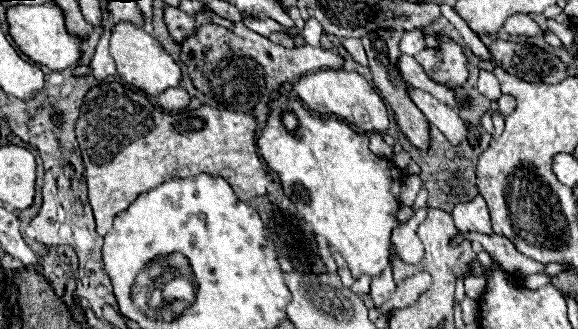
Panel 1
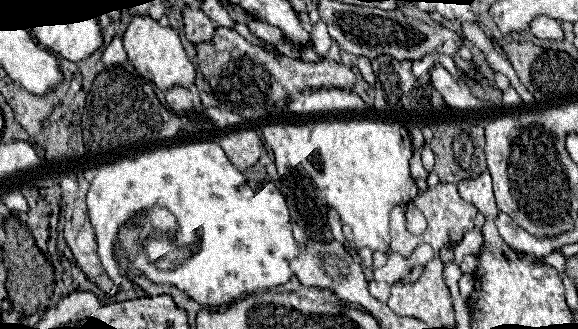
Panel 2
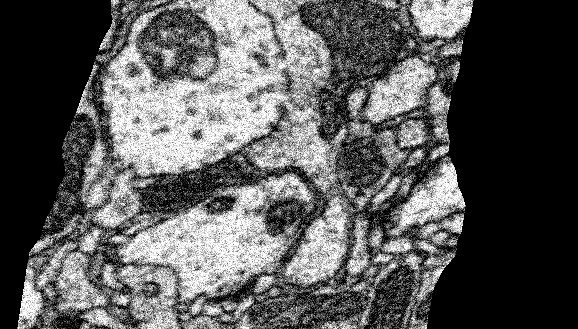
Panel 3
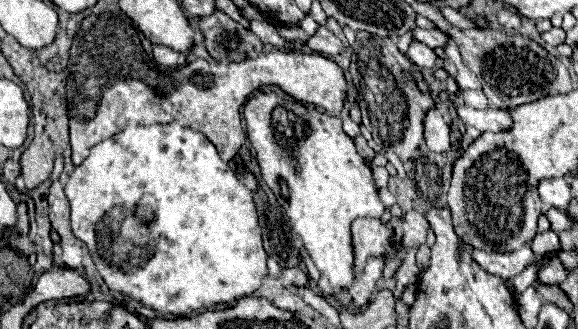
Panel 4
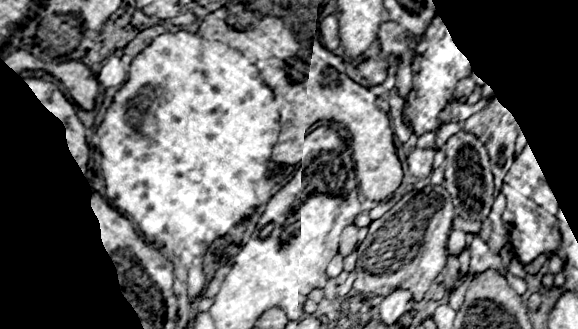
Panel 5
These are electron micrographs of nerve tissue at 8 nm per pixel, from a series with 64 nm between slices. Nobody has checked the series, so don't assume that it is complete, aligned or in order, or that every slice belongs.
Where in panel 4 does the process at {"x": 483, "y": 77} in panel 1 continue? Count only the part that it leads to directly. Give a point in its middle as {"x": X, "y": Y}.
{"x": 475, "y": 99}

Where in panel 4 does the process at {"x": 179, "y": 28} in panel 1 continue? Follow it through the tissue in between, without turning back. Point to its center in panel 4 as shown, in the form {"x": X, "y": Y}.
{"x": 202, "y": 4}

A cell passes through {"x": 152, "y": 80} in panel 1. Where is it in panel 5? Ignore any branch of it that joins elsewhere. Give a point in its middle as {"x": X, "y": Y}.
{"x": 360, "y": 6}

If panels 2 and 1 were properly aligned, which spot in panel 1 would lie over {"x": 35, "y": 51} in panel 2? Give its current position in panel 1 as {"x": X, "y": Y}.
{"x": 26, "y": 65}

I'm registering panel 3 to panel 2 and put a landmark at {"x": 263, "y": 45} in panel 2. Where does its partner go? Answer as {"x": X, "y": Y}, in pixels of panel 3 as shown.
{"x": 395, "y": 189}

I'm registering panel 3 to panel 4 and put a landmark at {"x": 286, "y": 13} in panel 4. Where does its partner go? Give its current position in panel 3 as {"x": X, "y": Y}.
{"x": 386, "y": 225}

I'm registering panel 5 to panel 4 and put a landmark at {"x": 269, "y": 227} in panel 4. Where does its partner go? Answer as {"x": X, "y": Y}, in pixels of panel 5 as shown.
{"x": 232, "y": 230}

